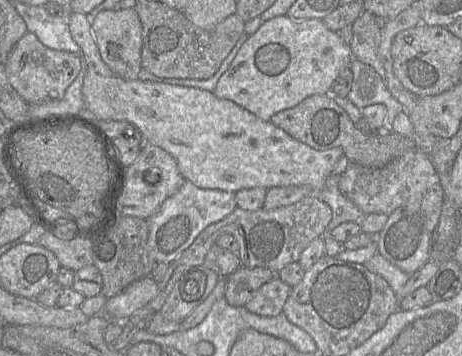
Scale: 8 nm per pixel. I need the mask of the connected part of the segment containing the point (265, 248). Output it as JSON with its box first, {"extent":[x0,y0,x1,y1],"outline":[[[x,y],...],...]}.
{"extent":[123,194,331,329],"outline":[[[316,194],[277,209],[261,208],[257,211],[247,211],[236,208],[221,221],[204,229],[194,242],[170,263],[163,280],[158,283],[156,297],[123,322],[129,322],[135,329],[145,329],[151,318],[160,312],[177,280],[190,268],[203,264],[206,254],[222,234],[230,234],[236,239],[239,245],[238,256],[241,267],[263,267],[277,274],[286,265],[299,261],[303,250],[314,239],[324,235],[331,219],[331,208]]]}

